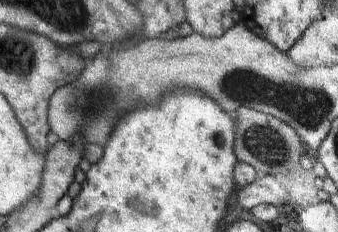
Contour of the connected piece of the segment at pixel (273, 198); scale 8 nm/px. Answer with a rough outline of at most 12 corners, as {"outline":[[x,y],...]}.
{"outline":[[260,175],[237,189],[248,210],[261,204],[279,206],[286,190],[273,176]]}

